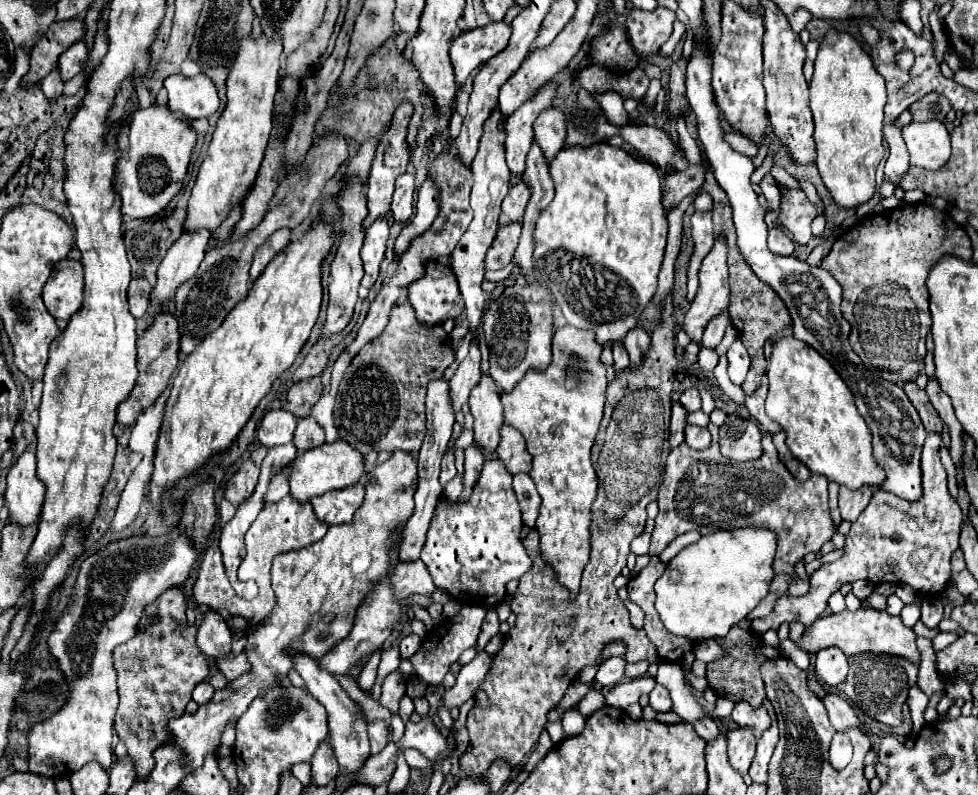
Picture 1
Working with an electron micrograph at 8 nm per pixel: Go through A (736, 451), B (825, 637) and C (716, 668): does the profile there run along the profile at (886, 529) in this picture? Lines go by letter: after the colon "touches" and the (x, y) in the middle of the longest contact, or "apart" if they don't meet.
A: apart
B: touches (814, 621)
C: touches (756, 632)

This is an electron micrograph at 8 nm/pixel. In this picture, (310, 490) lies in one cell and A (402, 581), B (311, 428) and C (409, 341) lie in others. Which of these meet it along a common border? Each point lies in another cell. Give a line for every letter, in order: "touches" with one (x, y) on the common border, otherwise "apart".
A: apart
B: touches (311, 448)
C: touches (352, 446)

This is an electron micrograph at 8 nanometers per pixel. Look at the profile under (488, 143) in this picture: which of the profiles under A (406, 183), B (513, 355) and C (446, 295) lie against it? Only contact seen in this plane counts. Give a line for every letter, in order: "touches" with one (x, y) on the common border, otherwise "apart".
A: apart
B: touches (483, 314)
C: touches (458, 287)

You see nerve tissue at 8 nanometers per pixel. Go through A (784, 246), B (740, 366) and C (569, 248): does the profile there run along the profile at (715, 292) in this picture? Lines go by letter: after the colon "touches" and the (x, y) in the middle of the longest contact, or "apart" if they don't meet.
A: apart
B: apart
C: apart

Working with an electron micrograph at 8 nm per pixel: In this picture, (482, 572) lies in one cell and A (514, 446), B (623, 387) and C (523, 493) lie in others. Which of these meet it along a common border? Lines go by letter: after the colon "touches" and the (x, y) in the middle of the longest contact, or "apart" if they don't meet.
A: touches (505, 466)
B: touches (529, 558)
C: touches (517, 501)

